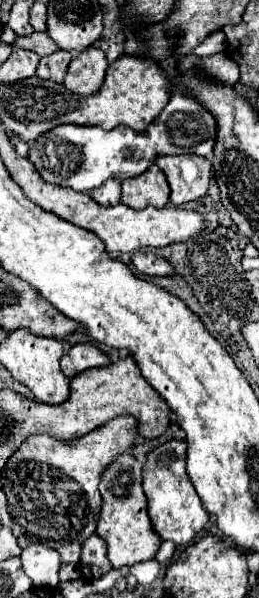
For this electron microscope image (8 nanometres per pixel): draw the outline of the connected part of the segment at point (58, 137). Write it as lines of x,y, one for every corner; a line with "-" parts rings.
175,93
161,115
143,133
129,127
105,131
95,125
57,125
55,129
43,133
43,137
29,143
29,159
43,181
85,193
101,187
107,179
123,181
141,175
159,155
193,153
209,157
213,153
215,137
215,117
203,105
199,105
195,97

